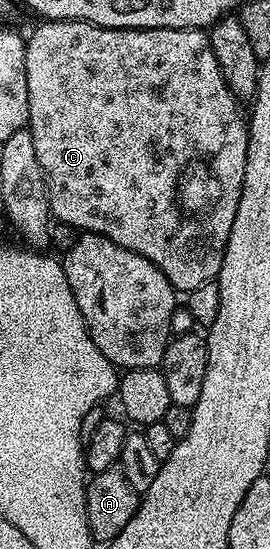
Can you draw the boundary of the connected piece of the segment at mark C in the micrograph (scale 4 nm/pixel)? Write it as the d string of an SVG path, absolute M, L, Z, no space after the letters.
M50 19L38 22L33 32L28 32L25 48L27 57L27 105L29 122L27 128L34 142L35 154L45 174L46 189L52 218L70 223L81 233L102 235L123 249L131 249L147 261L151 261L169 279L173 290L188 293L199 285L212 283L217 278L226 255L227 237L231 237L231 225L235 225L235 209L239 209L239 197L243 189L243 177L247 169L249 128L246 116L241 116L238 99L233 96L215 53L211 53L209 36L204 30L171 29L170 27L147 27L126 29L123 27L96 27L81 19Z

